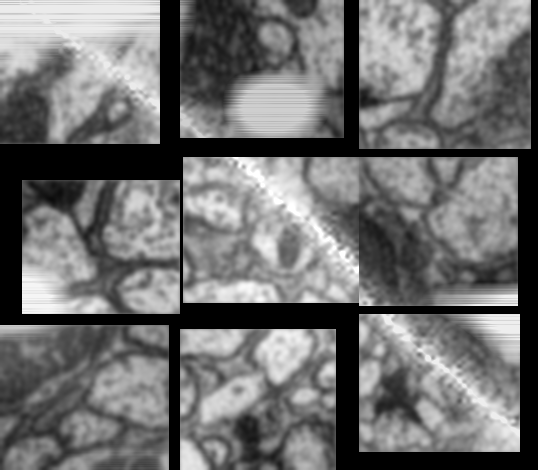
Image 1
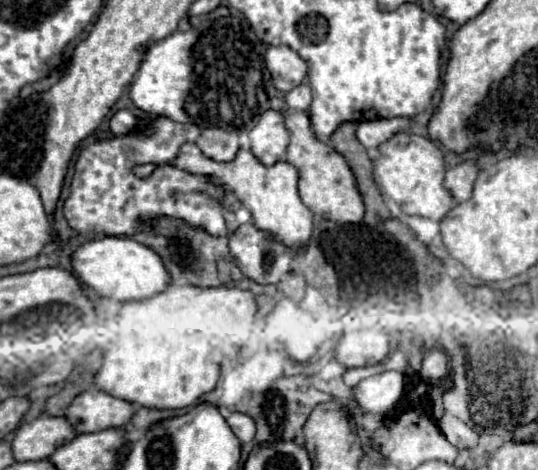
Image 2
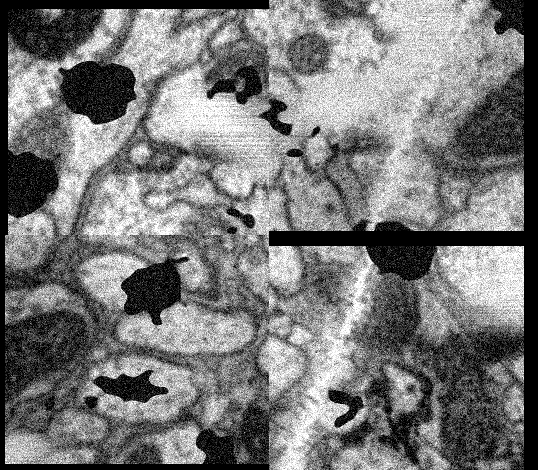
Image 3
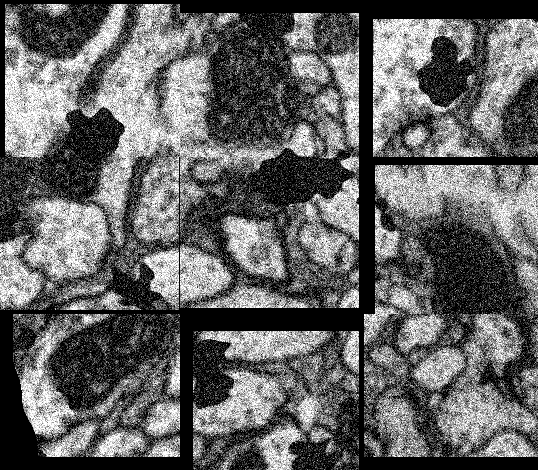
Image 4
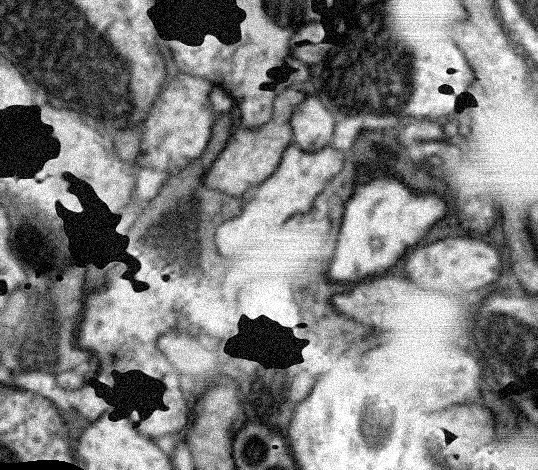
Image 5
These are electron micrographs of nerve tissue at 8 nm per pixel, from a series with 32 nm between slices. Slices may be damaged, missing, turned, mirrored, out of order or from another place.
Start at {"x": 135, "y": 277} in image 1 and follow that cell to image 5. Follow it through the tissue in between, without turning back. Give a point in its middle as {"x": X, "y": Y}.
{"x": 459, "y": 265}

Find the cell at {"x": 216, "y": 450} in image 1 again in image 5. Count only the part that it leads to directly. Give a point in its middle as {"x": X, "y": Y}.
{"x": 302, "y": 383}

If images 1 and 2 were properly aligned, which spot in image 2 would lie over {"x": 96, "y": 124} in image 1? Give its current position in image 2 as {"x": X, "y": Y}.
{"x": 98, "y": 132}

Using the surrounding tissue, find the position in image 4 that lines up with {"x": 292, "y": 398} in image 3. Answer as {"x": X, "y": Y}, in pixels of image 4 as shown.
{"x": 389, "y": 336}

